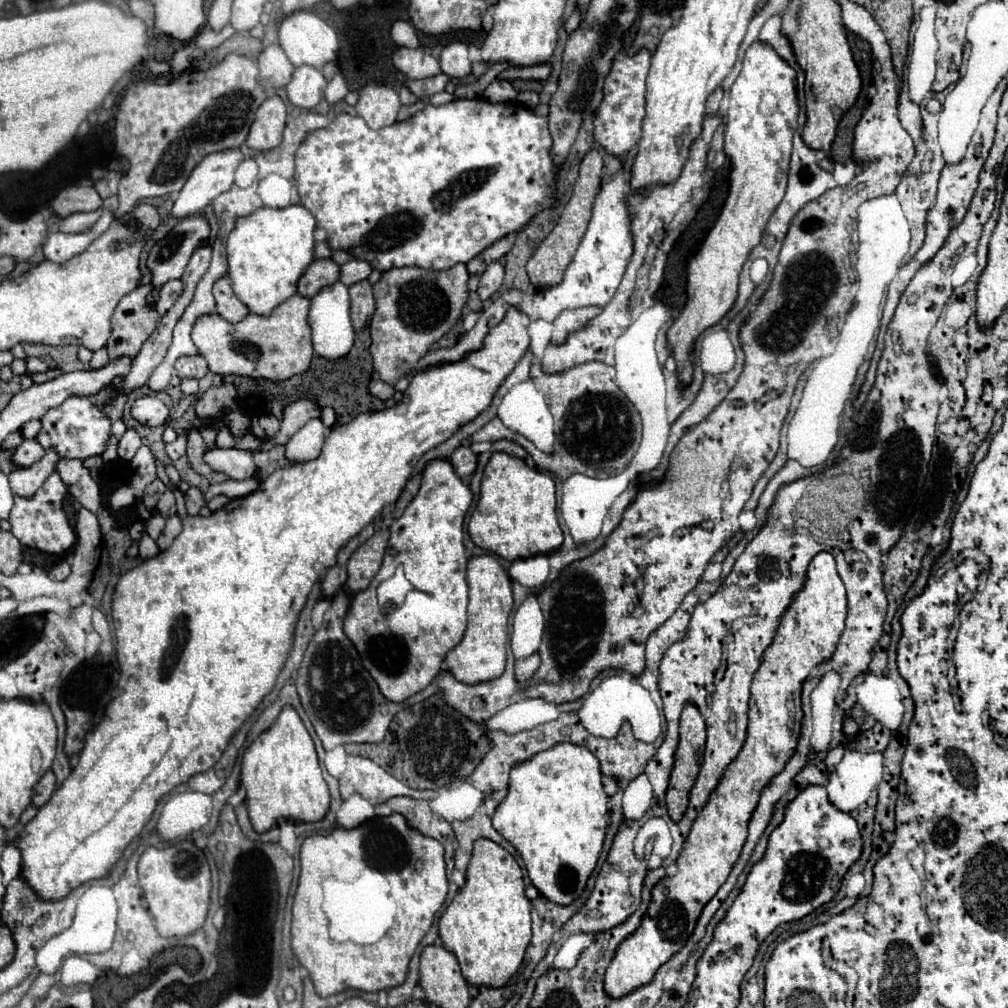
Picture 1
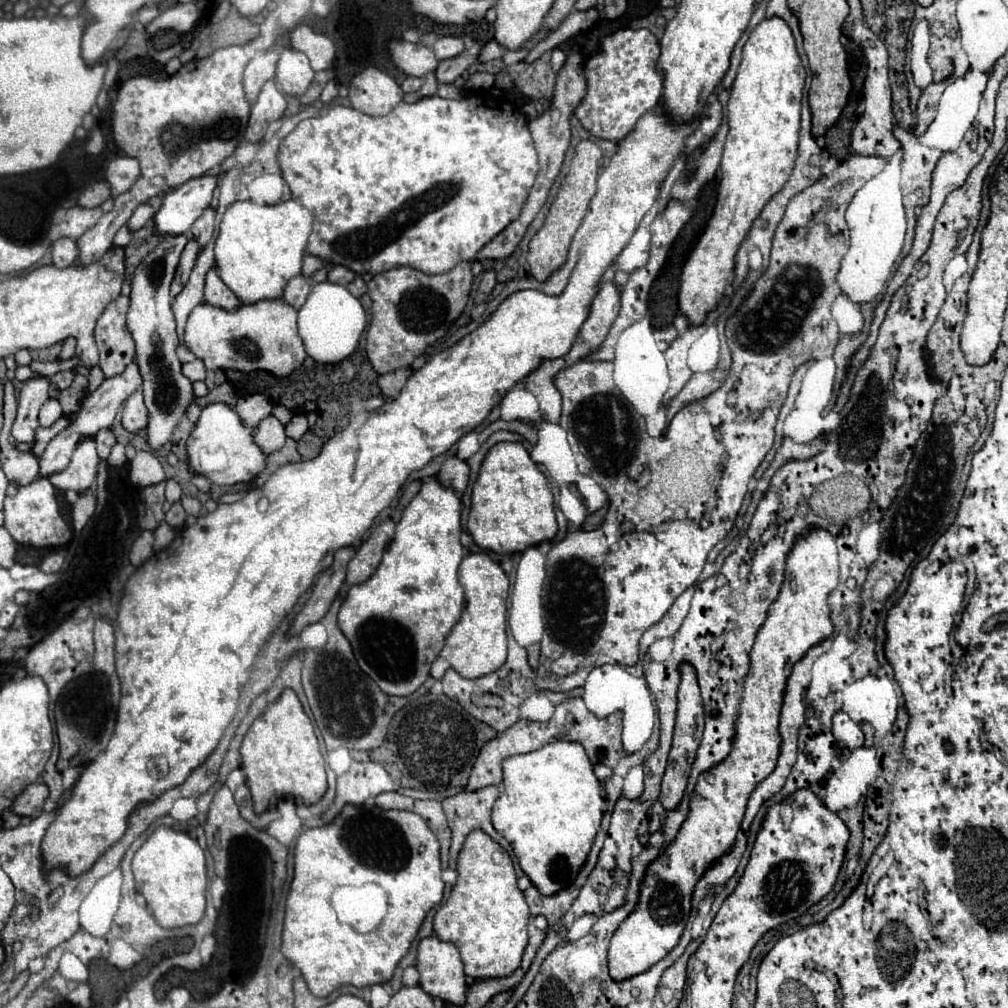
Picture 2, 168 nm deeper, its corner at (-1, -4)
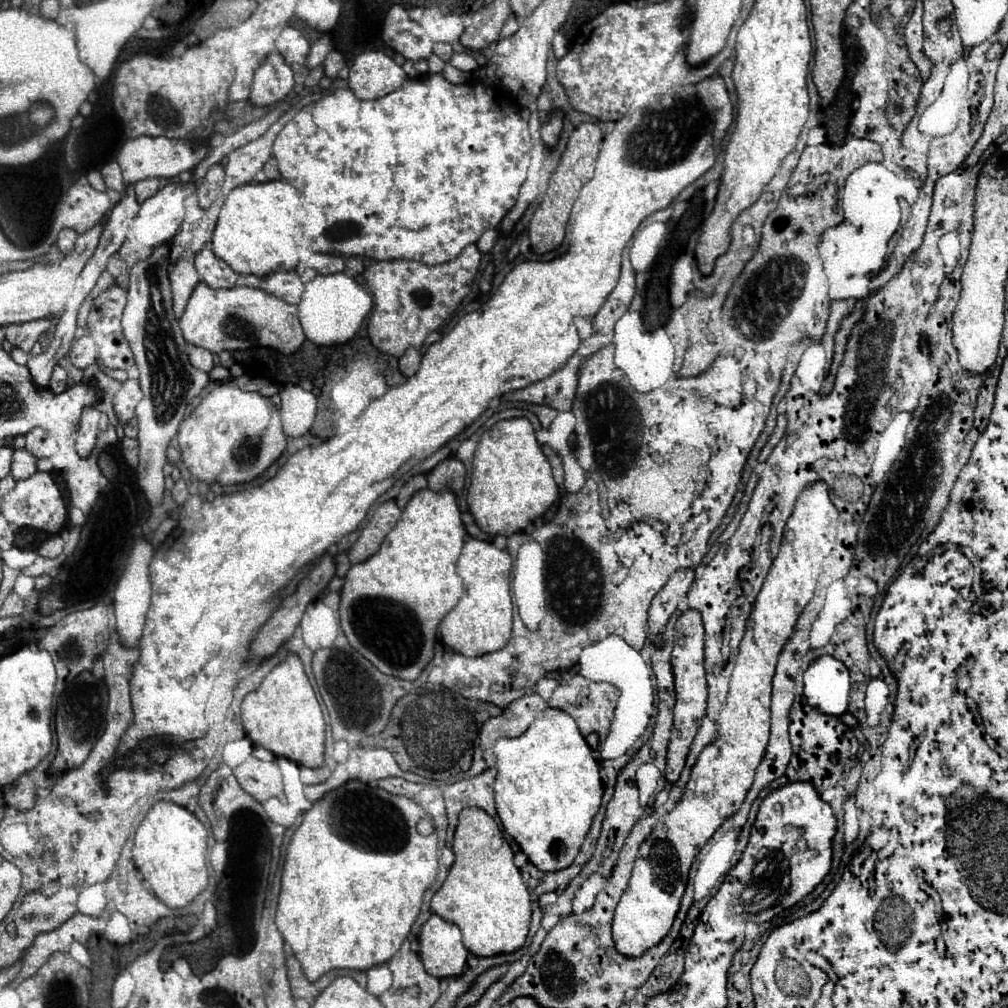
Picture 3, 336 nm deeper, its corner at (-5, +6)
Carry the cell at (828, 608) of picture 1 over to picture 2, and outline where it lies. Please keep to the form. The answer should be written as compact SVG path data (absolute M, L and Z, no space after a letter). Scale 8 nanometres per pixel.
M809 528L805 534L799 534L785 558L785 580L779 596L769 606L767 618L749 652L751 662L741 690L733 748L723 762L697 778L695 794L689 798L689 814L675 840L649 864L635 910L621 922L609 944L609 974L613 980L619 982L649 970L679 942L691 912L693 886L705 872L705 866L733 846L751 792L775 770L781 744L777 722L785 678L793 662L801 660L811 646L833 634L827 594L837 588L837 582L839 562L831 532L825 528Z

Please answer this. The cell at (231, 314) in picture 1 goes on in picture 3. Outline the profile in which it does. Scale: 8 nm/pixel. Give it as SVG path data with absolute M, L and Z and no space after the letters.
M205 246L195 256L195 268L201 276L201 280L211 288L235 288L239 274L235 274L223 260L219 260L211 246Z

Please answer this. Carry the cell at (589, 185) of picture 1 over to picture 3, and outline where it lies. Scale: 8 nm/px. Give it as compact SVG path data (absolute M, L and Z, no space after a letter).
M585 122L585 124L577 126L577 130L571 134L567 150L565 150L565 154L563 154L563 158L561 158L555 174L549 180L549 188L547 188L547 192L543 196L543 202L537 208L537 212L535 212L535 216L533 216L531 224L529 224L531 248L537 254L545 254L545 252L551 252L551 250L555 250L555 248L561 246L561 242L565 238L565 226L567 226L571 208L573 208L575 200L579 198L581 188L595 174L595 162L597 162L597 156L599 156L601 142L603 142L601 128L597 124L593 124L593 122Z

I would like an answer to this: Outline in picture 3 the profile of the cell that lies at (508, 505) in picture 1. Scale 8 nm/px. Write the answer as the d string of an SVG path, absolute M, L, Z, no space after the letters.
M527 418L497 422L484 433L473 458L467 504L483 532L509 538L517 532L523 532L533 518L545 514L547 508L557 502L559 488Z

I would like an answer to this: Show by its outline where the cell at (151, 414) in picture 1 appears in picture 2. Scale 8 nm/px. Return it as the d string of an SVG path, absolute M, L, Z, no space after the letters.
M141 390L133 392L127 400L125 400L125 408L123 408L123 416L121 416L121 424L125 426L127 432L137 432L145 428L147 422L147 414L145 414L145 404L143 404L143 394Z

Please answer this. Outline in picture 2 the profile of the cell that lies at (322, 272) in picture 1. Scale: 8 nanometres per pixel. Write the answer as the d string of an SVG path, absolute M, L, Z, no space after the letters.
M295 276L295 278L289 280L287 286L283 288L283 296L281 296L281 298L283 298L287 304L291 304L293 308L299 310L299 308L305 304L305 300L307 300L309 290L311 290L309 280L307 280L305 276Z

